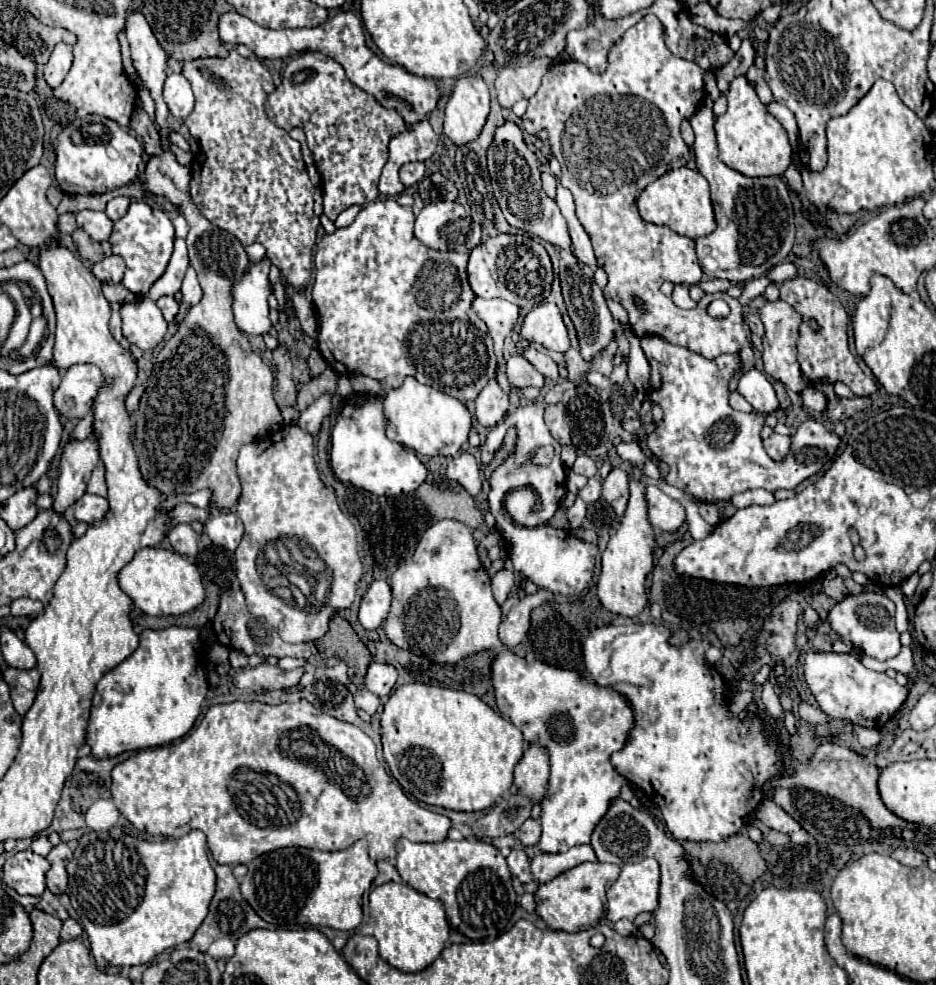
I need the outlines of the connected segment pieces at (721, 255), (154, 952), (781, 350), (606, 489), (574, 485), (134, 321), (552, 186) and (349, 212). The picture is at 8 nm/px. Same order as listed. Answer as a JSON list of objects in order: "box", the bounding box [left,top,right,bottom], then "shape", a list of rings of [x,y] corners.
[{"box":[690,99,794,283],"shape":[[[704,99],[702,105],[690,117],[696,141],[692,145],[698,171],[710,183],[710,195],[714,201],[714,213],[718,227],[714,233],[696,239],[696,255],[700,261],[714,259],[712,271],[704,269],[710,277],[728,279],[730,283],[746,283],[750,279],[766,275],[774,265],[784,261],[794,245],[794,207],[788,189],[780,177],[746,177],[718,159],[718,143],[714,133],[712,99]]]},{"box":[68,831,216,969],"shape":[[[190,831],[180,839],[146,841],[126,833],[86,833],[80,837],[74,859],[68,865],[68,897],[78,913],[80,925],[86,929],[92,957],[100,969],[108,965],[134,967],[152,963],[160,953],[190,941],[206,917],[210,897],[214,897],[216,873],[208,859],[206,835]]]},{"box":[760,309,808,393],"shape":[[[760,309],[760,319],[766,329],[766,335],[762,339],[762,343],[764,343],[762,359],[764,359],[766,373],[772,375],[774,379],[782,381],[782,385],[786,389],[800,393],[802,389],[808,387],[808,383],[802,377],[800,365],[796,361],[796,339],[798,339],[798,327],[800,327],[802,317],[794,309]]]},{"box":[602,469,628,525],"shape":[[[614,469],[602,485],[602,497],[614,507],[614,525],[622,519],[628,503],[628,475],[620,469]]]},{"box":[566,469,588,496],"shape":[[[569,469],[567,471],[566,488],[570,492],[574,492],[577,496],[578,492],[587,484],[588,478],[578,475]]]},{"box":[120,297,168,349],"shape":[[[150,297],[134,303],[124,303],[120,315],[124,337],[130,341],[130,345],[140,349],[154,349],[168,331],[168,323],[162,317],[162,311]]]},{"box":[542,173,558,199],"shape":[[[542,173],[542,185],[544,185],[546,195],[550,199],[556,199],[556,185],[558,185],[558,181],[556,181],[556,177],[552,173]]]},{"box":[334,205,362,227],"shape":[[[352,205],[352,207],[348,207],[346,211],[342,211],[342,213],[338,215],[338,219],[334,221],[336,227],[348,227],[348,225],[354,221],[354,217],[360,213],[360,209],[362,209],[362,205]]]}]

